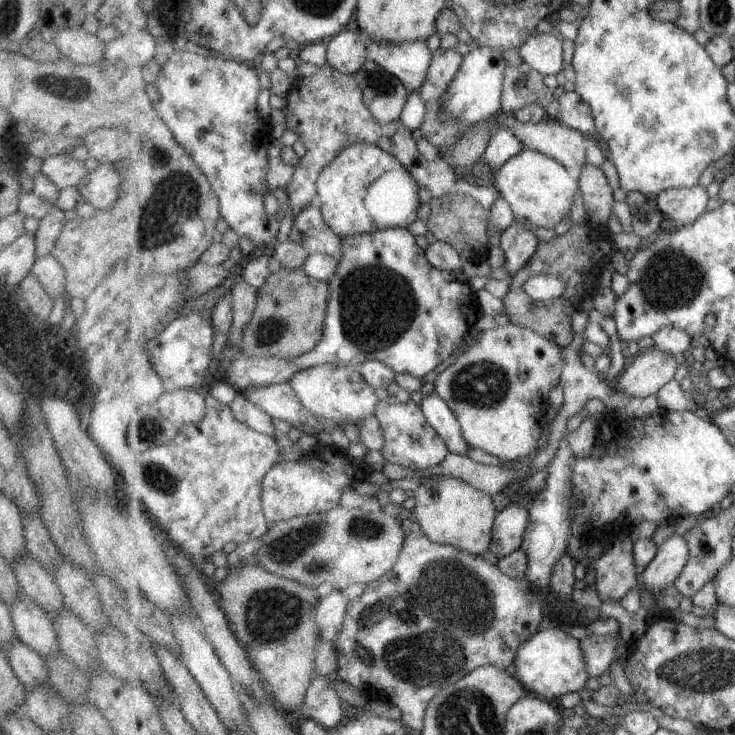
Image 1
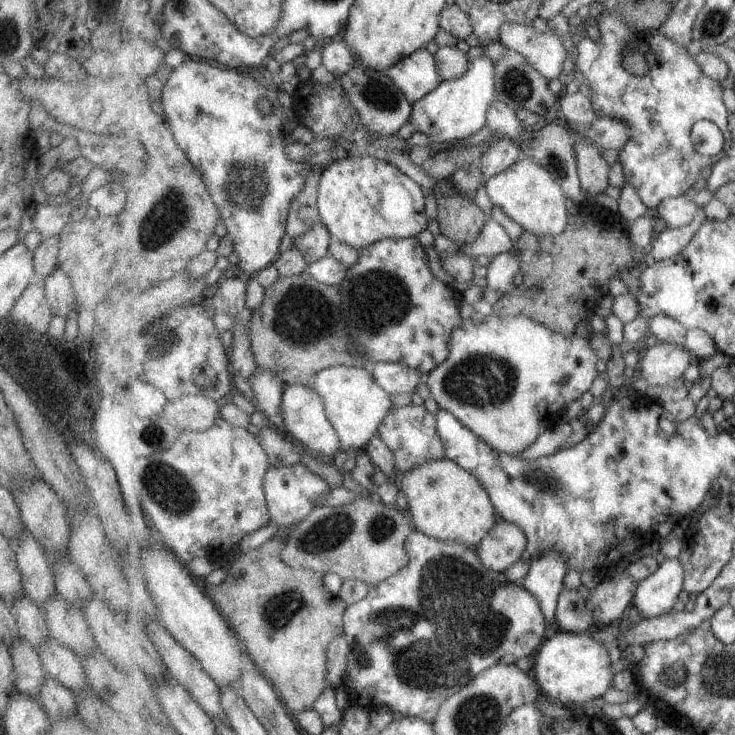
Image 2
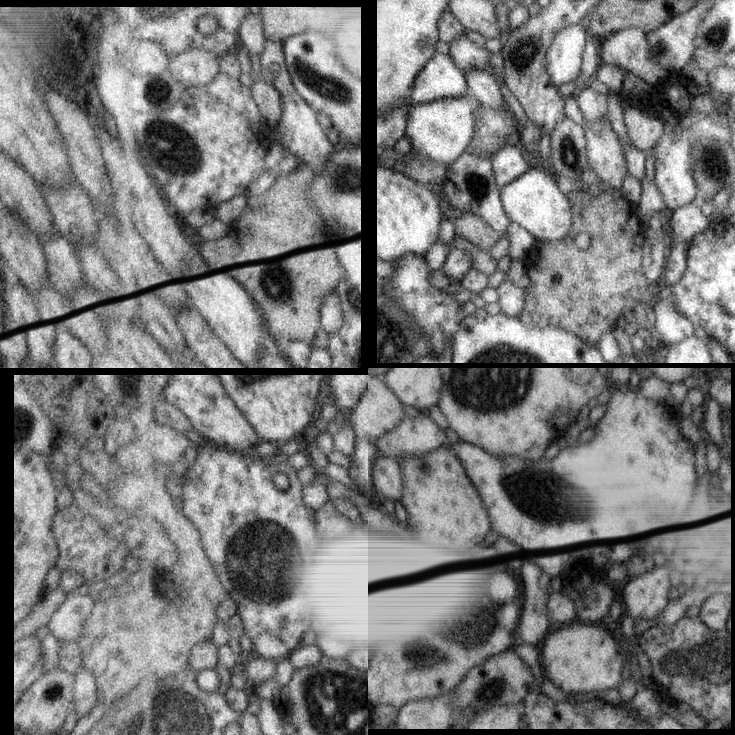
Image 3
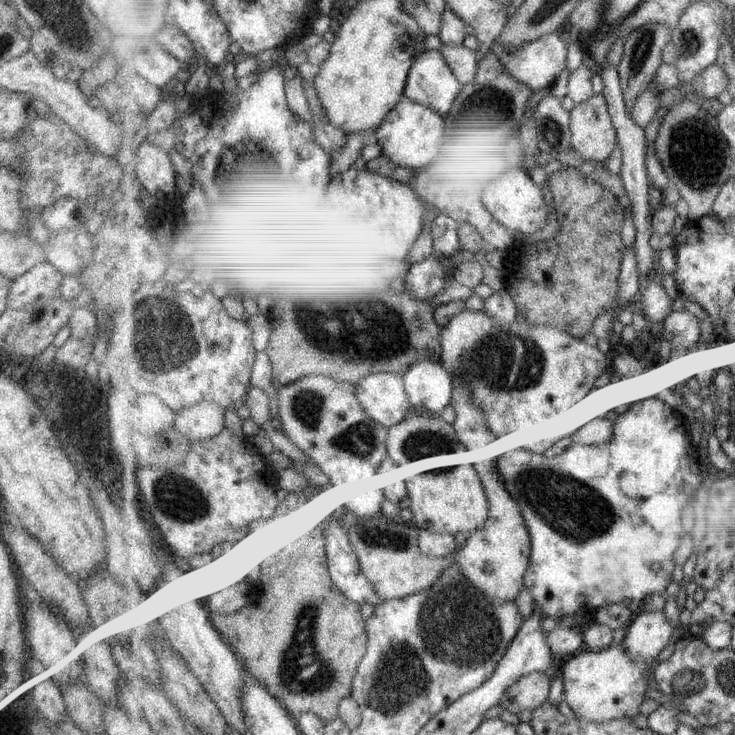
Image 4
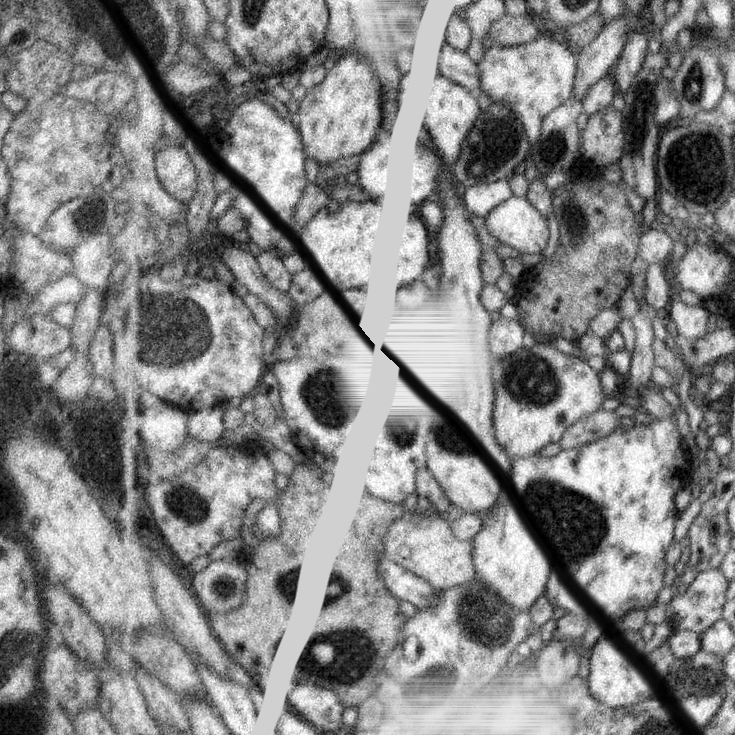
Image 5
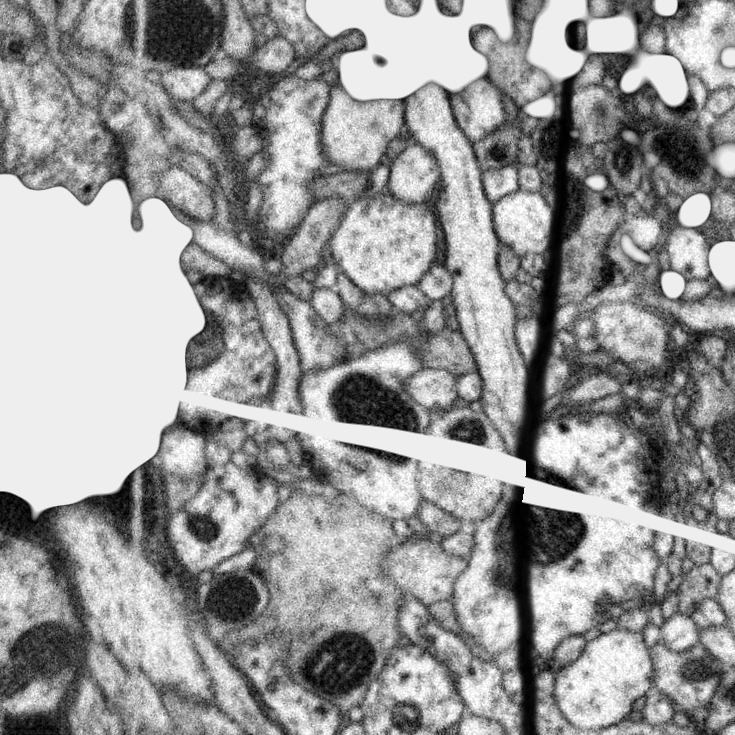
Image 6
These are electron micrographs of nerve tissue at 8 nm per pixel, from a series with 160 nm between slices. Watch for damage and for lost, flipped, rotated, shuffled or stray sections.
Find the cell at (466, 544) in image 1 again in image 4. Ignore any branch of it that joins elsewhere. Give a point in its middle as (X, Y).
(448, 496)

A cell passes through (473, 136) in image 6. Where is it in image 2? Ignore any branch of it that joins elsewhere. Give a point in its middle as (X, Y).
(419, 75)

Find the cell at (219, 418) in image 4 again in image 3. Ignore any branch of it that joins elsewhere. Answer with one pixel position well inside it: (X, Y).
(195, 67)

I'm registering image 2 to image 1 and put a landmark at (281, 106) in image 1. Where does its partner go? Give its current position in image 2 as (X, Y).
(281, 106)

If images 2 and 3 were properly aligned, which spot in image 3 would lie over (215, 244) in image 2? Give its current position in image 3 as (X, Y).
(229, 623)

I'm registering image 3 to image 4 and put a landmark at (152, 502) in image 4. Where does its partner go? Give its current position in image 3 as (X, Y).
(153, 161)

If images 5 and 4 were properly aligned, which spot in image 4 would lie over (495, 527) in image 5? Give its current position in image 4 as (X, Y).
(467, 541)

